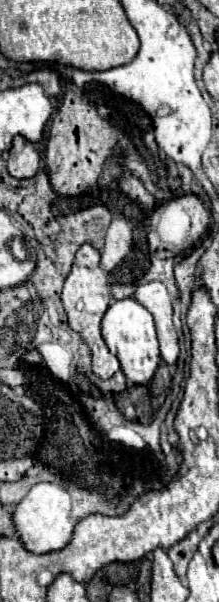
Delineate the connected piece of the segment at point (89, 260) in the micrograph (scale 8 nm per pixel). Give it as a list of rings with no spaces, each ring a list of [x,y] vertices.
[[[83,244],[77,254],[75,254],[75,262],[73,268],[69,272],[69,276],[65,278],[65,286],[63,286],[63,294],[61,294],[61,302],[67,314],[67,324],[71,330],[79,332],[81,338],[87,342],[87,346],[91,348],[91,356],[93,356],[93,372],[107,380],[111,378],[117,370],[119,370],[119,360],[109,352],[109,348],[105,346],[105,340],[101,336],[101,318],[109,308],[109,300],[111,300],[111,286],[107,280],[107,274],[99,268],[99,252],[89,246]]]

